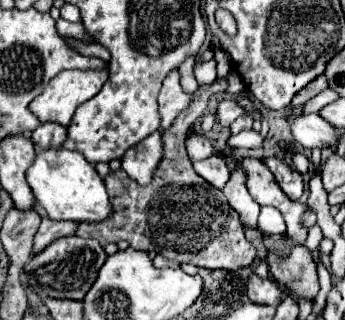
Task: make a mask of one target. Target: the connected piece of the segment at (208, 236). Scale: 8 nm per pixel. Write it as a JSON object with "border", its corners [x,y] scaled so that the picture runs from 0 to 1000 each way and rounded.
{"border":[[[655,244],[574,269],[557,325],[516,363],[516,425],[510,375],[499,381],[499,400],[475,406],[475,494],[429,581],[394,575],[354,531],[319,538],[301,569],[330,644],[330,669],[290,700],[226,700],[220,738],[278,744],[296,769],[371,750],[394,781],[452,781],[487,813],[510,813],[522,825],[545,819],[580,838],[690,844],[725,831],[742,813],[742,781],[707,744],[684,656],[661,638],[661,625],[649,625],[643,594],[614,588],[562,538],[539,481],[545,400],[586,363],[609,300],[626,288],[655,288],[655,269]]]}

